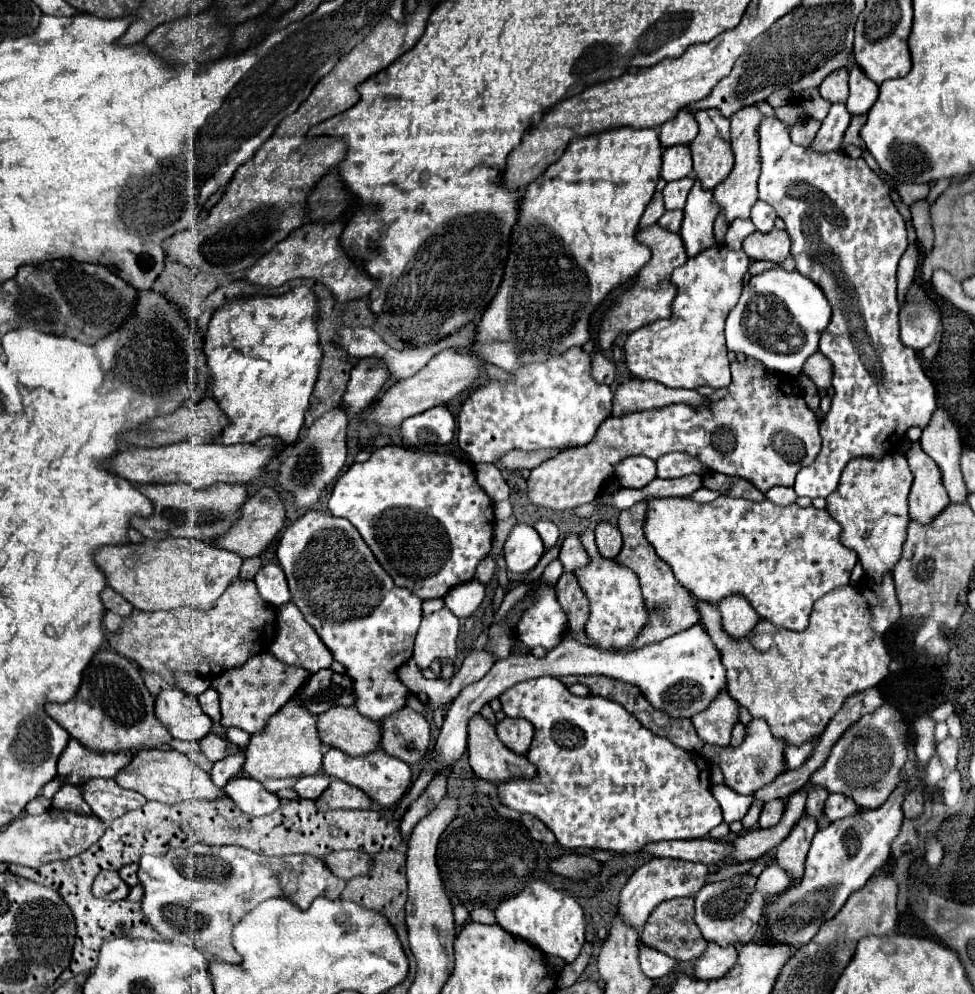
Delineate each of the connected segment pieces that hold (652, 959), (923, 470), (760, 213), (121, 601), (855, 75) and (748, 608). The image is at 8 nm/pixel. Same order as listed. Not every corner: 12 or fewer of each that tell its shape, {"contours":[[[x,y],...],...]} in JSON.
{"contours":[[[639,948],[641,970],[649,978],[675,972],[673,958],[651,948]],[[915,442],[909,516],[929,524],[949,504],[941,470]],[[757,200],[751,220],[759,232],[771,232],[775,210]],[[109,586],[103,590],[101,600],[107,610],[131,616],[133,606]],[[859,66],[849,74],[849,114],[867,114],[879,96]],[[745,596],[717,608],[729,636],[747,636],[759,622]]]}

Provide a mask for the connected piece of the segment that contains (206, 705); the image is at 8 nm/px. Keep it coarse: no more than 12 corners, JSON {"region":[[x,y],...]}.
{"region":[[211,686],[199,696],[203,712],[221,720],[219,692]]}

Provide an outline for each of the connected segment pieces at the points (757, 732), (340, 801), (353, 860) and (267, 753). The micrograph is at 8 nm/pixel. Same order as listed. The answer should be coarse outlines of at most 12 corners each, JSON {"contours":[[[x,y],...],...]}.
{"contours":[[[753,718],[733,748],[705,744],[725,784],[751,796],[787,770],[785,742]],[[333,780],[315,800],[317,808],[369,810],[359,788]],[[357,850],[331,852],[325,864],[335,876],[365,876],[373,856]],[[295,696],[251,736],[243,772],[269,792],[321,770],[317,716]]]}

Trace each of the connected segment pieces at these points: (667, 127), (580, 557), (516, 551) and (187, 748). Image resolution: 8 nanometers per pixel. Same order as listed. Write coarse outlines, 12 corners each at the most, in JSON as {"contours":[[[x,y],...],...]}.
{"contours":[[[687,108],[659,128],[665,148],[691,144],[697,122]],[[569,532],[561,544],[559,560],[565,572],[587,564],[577,532]],[[515,524],[503,546],[511,572],[533,570],[545,552],[529,524]],[[173,738],[169,745],[181,753],[199,752],[199,743]]]}

